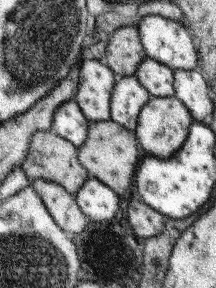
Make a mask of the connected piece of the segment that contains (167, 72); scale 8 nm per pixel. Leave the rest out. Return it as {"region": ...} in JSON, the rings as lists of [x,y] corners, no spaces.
{"region":[[[144,58],[134,76],[151,96],[175,96],[173,70],[157,60]]]}

